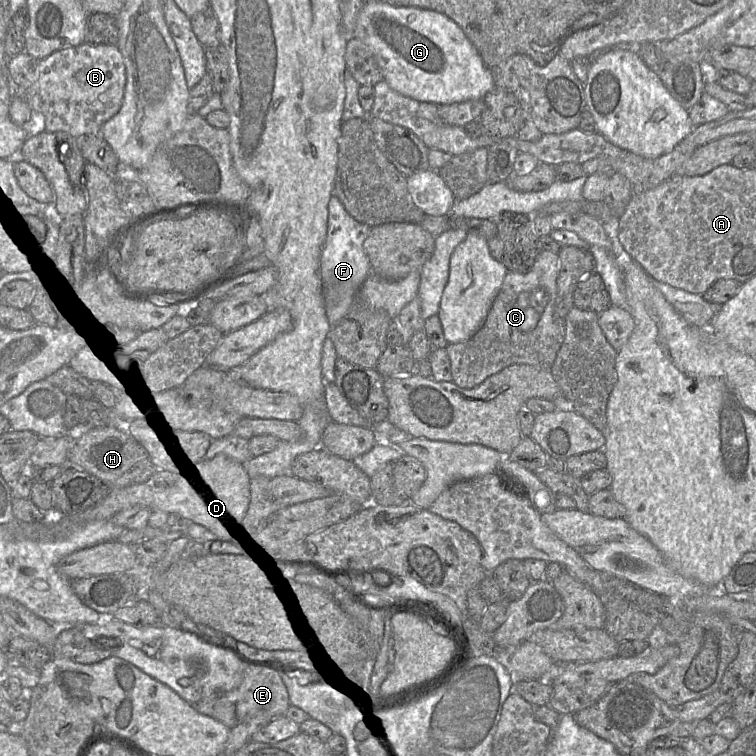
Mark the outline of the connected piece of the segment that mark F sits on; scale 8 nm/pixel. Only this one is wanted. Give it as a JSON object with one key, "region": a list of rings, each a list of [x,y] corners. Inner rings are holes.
{"region":[[[331,196],[328,204],[327,236],[321,253],[323,293],[330,329],[337,326],[348,313],[355,294],[371,274],[371,264],[363,248],[370,229],[370,226],[351,217],[337,196]]]}

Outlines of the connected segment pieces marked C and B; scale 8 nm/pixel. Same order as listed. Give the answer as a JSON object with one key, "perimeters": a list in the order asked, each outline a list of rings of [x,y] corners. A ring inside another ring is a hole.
{"perimeters":[[[[542,250],[529,272],[506,274],[481,328],[467,341],[446,346],[452,381],[458,387],[472,389],[515,364],[551,370],[565,338],[565,319],[555,314],[559,271],[559,254]]],[[[82,43],[78,46],[57,50],[40,60],[38,76],[26,90],[32,110],[44,116],[45,130],[65,131],[74,137],[101,133],[102,125],[120,110],[127,82],[124,58],[116,45]]]]}

